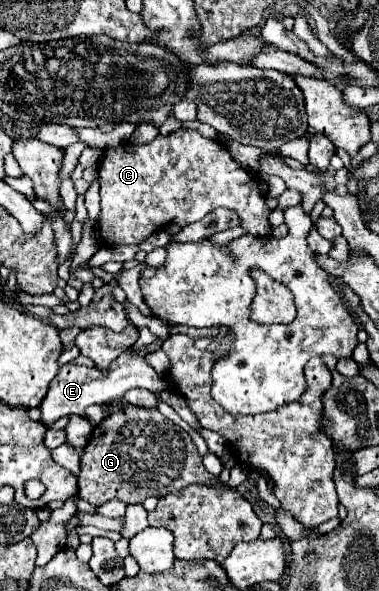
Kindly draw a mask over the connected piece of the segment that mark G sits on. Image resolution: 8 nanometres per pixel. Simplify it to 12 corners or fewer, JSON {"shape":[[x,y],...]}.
{"shape":[[127,405],[93,429],[77,495],[133,505],[219,485],[187,431]]}

